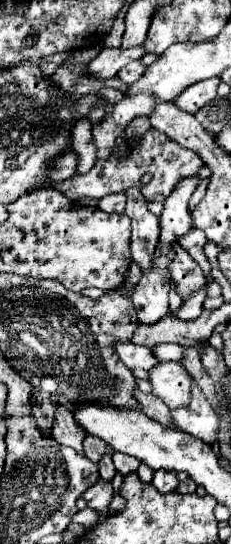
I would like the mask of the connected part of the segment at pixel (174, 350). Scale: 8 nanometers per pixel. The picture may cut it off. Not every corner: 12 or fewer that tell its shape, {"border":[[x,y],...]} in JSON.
{"border":[[156,345],[152,353],[158,363],[180,361],[182,347]]}

